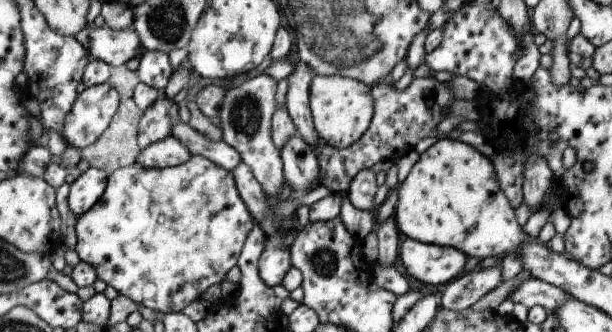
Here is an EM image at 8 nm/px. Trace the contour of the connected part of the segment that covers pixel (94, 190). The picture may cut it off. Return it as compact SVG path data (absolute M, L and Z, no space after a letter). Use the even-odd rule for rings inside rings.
M91 166L85 172L75 175L68 195L69 209L79 217L101 199L106 190L108 173Z

